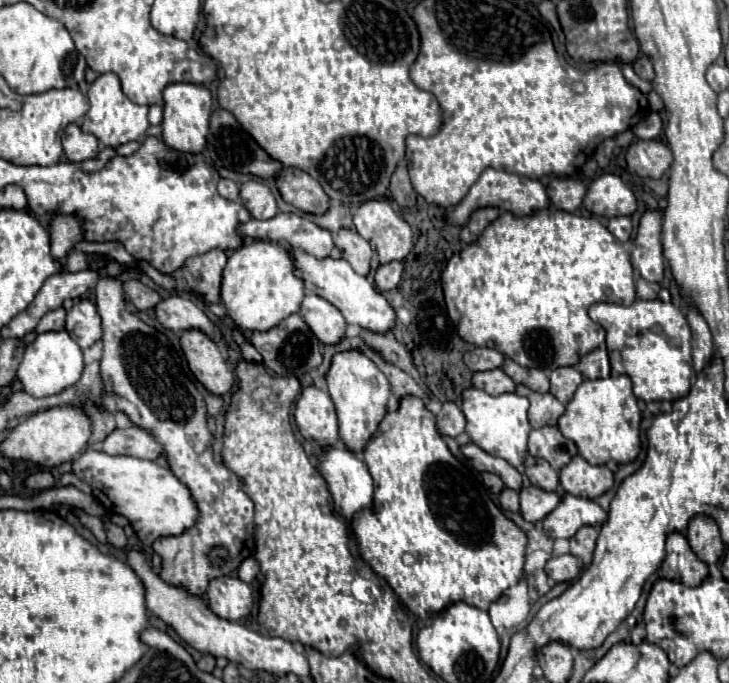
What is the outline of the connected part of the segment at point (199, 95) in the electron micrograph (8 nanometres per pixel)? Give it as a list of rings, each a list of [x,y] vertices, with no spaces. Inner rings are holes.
[[[184,82],[170,84],[164,90],[164,120],[162,120],[164,144],[186,154],[200,154],[206,146],[210,112],[212,112],[212,96],[206,86],[184,84]]]

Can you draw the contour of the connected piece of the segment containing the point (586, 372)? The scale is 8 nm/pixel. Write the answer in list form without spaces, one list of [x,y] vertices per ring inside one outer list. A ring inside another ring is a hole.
[[[596,348],[592,352],[588,352],[586,356],[580,358],[578,366],[576,366],[584,378],[606,378],[610,375],[611,366],[608,352],[604,348]]]

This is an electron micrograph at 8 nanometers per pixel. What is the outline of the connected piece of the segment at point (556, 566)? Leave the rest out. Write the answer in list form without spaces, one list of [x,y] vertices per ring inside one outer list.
[[[564,554],[564,556],[552,556],[546,562],[544,572],[556,582],[570,582],[580,574],[580,566],[572,554]]]

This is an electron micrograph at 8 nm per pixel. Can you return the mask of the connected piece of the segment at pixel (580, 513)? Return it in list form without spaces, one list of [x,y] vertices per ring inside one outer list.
[[[564,494],[560,506],[556,506],[556,510],[552,510],[552,514],[542,520],[542,524],[544,534],[550,538],[572,538],[578,528],[602,524],[606,518],[608,514],[594,500]]]

